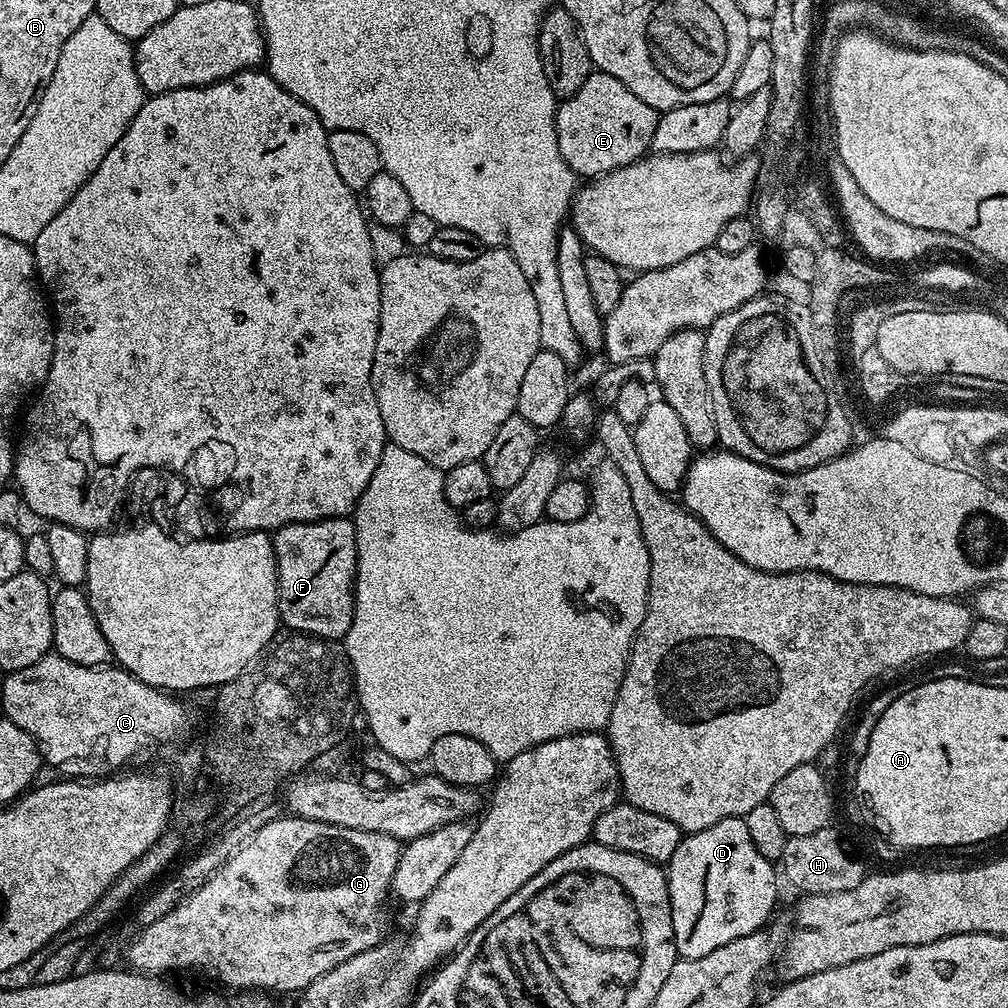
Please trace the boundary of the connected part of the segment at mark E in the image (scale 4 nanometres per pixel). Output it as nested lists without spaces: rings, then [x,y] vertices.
[[[593,70],[590,78],[582,82],[578,94],[559,101],[556,110],[558,150],[562,150],[566,166],[570,166],[577,177],[595,178],[633,164],[645,155],[652,147],[659,121],[656,109],[646,106],[638,94],[630,94],[618,78]]]

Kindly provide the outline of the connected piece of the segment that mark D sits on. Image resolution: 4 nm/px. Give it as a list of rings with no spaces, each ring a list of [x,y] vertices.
[[[741,817],[722,818],[722,822],[706,826],[706,830],[687,833],[666,865],[677,957],[702,958],[718,950],[718,946],[734,942],[734,938],[761,931],[776,908],[778,872],[772,868],[775,868],[773,861],[758,854],[750,830],[746,830],[746,822]]]

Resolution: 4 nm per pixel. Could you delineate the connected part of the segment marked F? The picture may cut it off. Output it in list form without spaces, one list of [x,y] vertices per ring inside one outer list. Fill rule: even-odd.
[[[348,516],[275,529],[276,589],[285,629],[339,641],[350,630],[356,582],[356,526]]]

